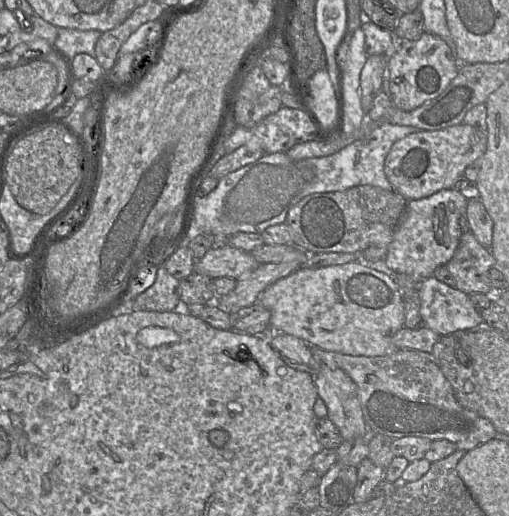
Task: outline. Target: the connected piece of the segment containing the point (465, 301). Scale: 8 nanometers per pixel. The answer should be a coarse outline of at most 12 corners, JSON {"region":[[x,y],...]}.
{"region":[[434,276],[419,297],[440,336],[487,324],[468,294]]}

